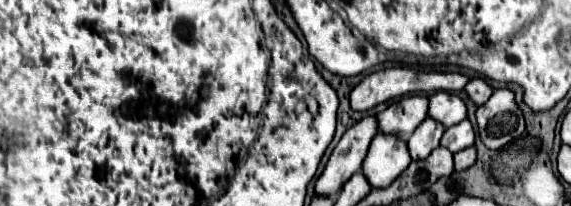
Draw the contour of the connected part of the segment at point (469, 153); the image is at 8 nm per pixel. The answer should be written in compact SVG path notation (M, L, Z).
M471 146L471 148L465 148L465 150L457 152L457 154L453 156L455 172L461 172L461 170L467 170L469 166L473 166L475 158L477 158L477 150L475 150L475 146Z

